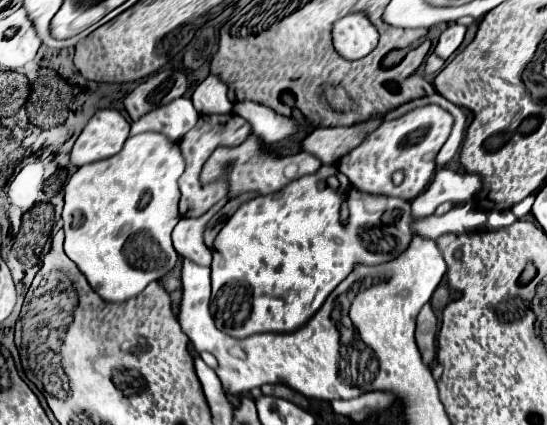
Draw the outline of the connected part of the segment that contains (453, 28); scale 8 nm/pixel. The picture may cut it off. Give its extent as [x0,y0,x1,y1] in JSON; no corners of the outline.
[435,23,467,59]

